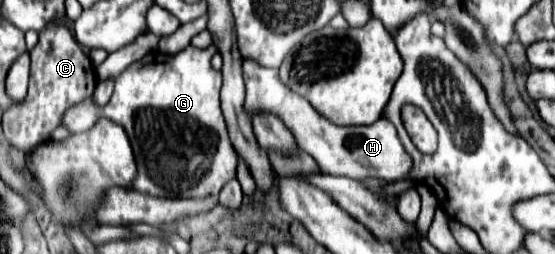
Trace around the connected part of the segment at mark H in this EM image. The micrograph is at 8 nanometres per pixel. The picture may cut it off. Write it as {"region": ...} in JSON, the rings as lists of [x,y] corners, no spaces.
{"region":[[[244,60],[244,84],[246,102],[244,108],[252,116],[254,112],[274,112],[278,114],[288,130],[294,134],[296,144],[306,150],[326,174],[340,174],[354,178],[358,182],[366,178],[380,178],[384,182],[408,180],[412,172],[412,158],[404,150],[396,128],[386,116],[380,116],[370,126],[336,126],[322,118],[308,100],[292,94],[288,86],[282,86],[276,68],[258,66],[256,60]]]}

